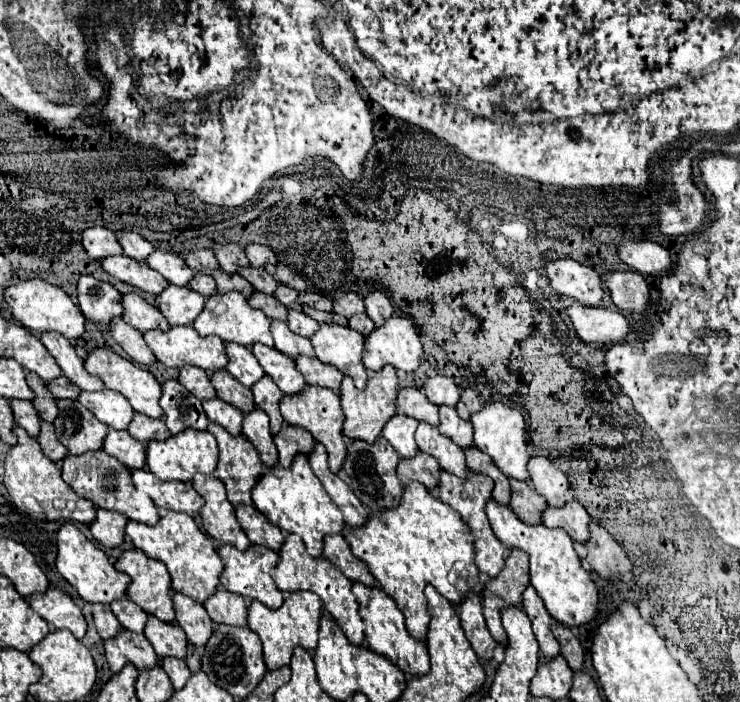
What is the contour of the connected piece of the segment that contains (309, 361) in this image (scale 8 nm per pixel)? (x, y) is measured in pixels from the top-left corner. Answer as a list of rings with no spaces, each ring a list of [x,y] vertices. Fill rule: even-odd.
[[[297,356],[295,364],[297,364],[299,372],[303,374],[303,378],[307,380],[307,384],[325,386],[325,388],[331,388],[333,392],[339,392],[343,374],[333,364],[325,364],[321,360],[317,360],[315,356]]]

